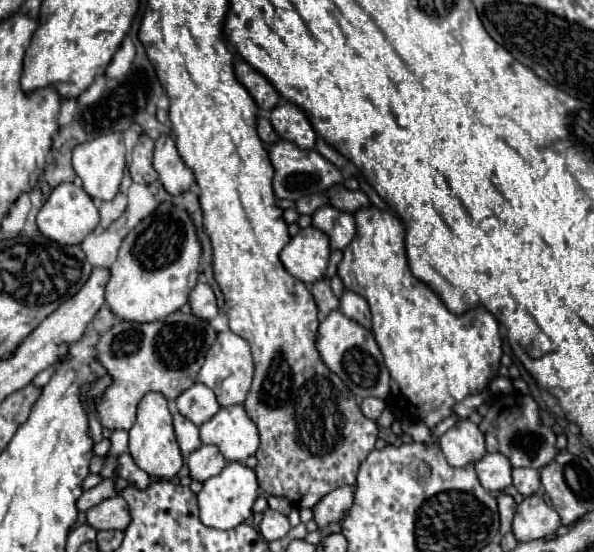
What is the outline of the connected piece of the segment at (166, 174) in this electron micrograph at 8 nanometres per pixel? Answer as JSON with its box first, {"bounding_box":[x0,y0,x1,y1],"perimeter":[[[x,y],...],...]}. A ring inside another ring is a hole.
{"bounding_box":[153,135,193,195],"perimeter":[[[161,135],[155,141],[153,167],[159,175],[159,181],[171,195],[187,191],[189,185],[193,183],[193,171],[183,163],[171,135]]]}

